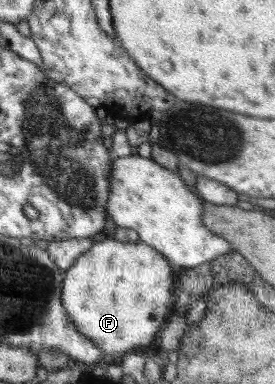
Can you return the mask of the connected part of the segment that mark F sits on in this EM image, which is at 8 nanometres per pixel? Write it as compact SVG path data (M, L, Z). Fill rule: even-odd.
M108 238L97 242L90 250L81 254L76 264L65 272L63 304L76 329L86 338L93 340L103 353L126 355L134 352L136 346L151 344L156 332L160 332L160 328L167 323L166 316L174 282L176 278L172 274L168 258L156 247L140 240L118 242Z

